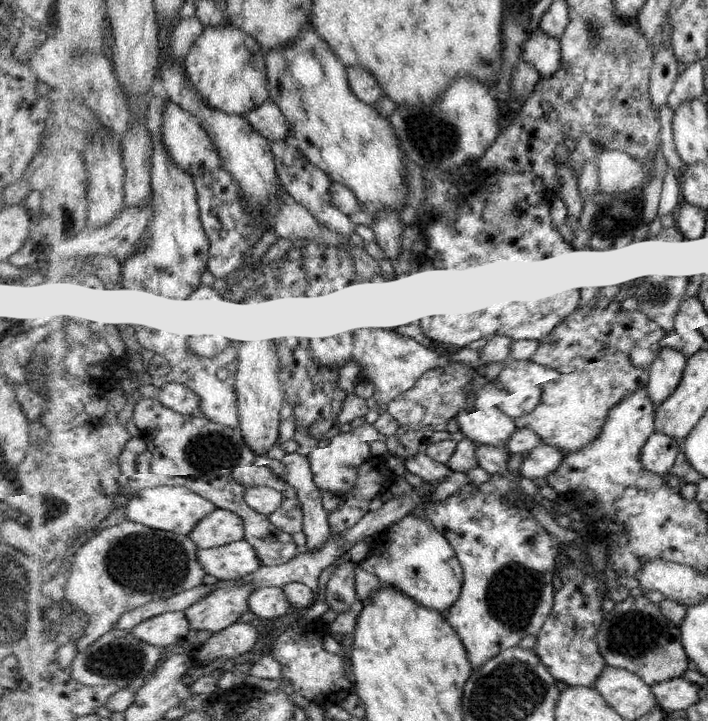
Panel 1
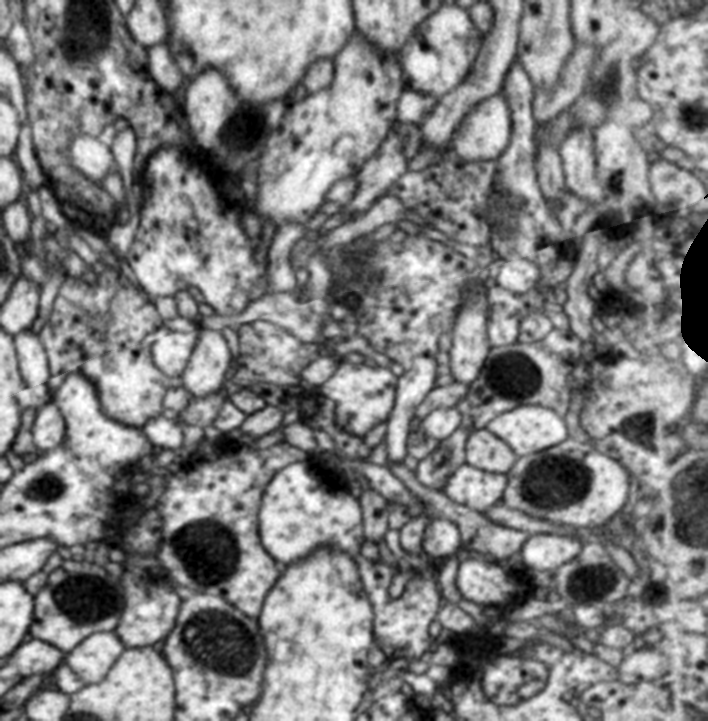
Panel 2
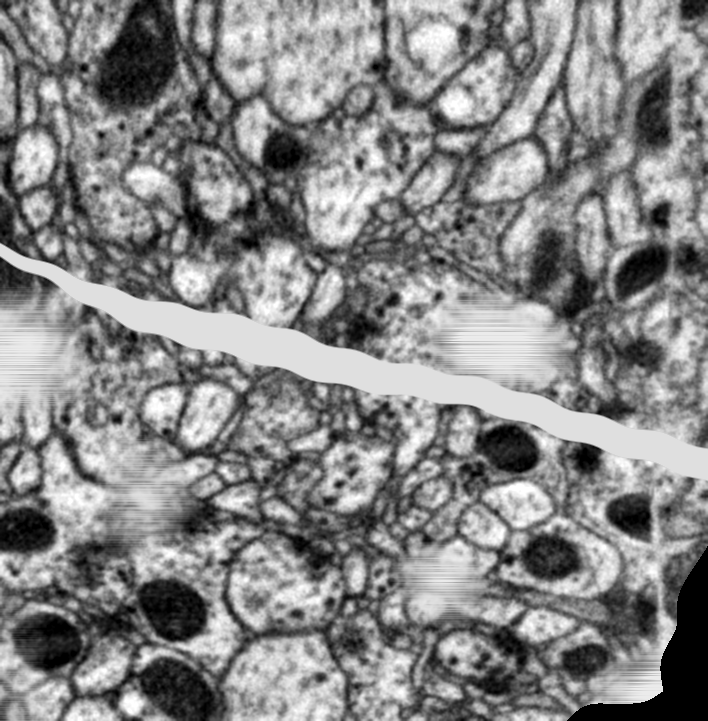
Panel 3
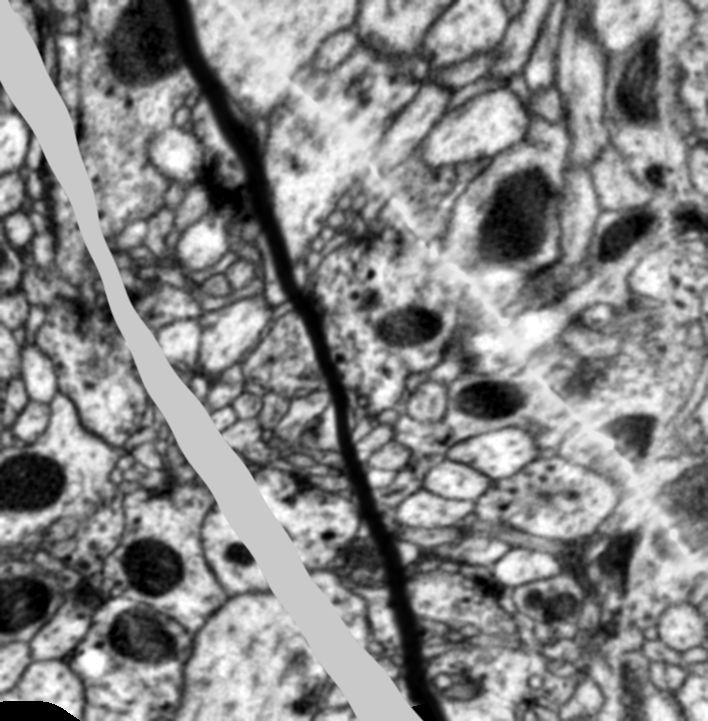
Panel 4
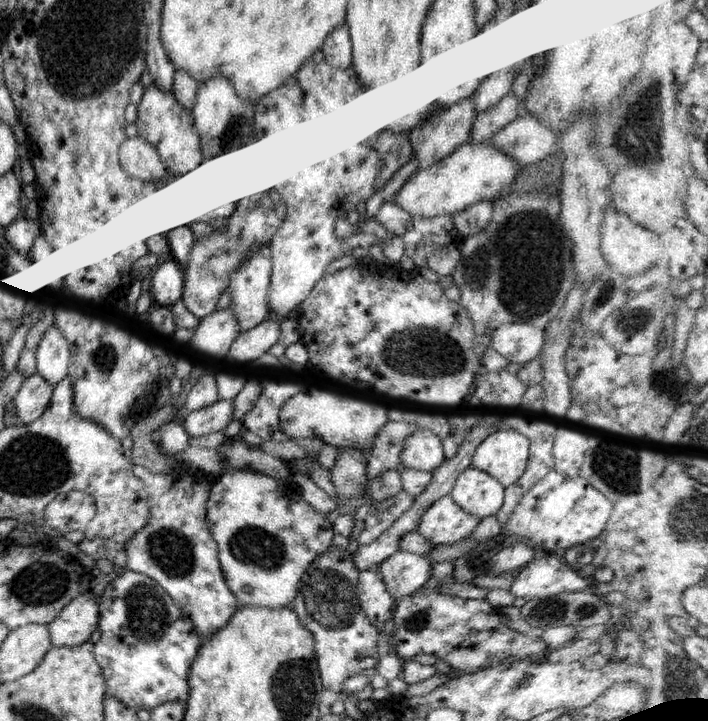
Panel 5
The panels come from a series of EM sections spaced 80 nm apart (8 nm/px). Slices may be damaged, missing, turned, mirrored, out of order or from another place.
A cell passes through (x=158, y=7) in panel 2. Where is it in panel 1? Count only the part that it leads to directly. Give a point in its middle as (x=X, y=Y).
(x=542, y=52)

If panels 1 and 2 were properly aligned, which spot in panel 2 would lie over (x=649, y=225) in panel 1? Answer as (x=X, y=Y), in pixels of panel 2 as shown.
(x=59, y=208)

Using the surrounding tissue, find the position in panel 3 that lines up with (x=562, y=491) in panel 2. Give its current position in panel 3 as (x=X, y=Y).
(x=556, y=566)

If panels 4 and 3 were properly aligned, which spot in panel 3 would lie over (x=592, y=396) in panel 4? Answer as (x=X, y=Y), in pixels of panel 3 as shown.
(x=595, y=471)

